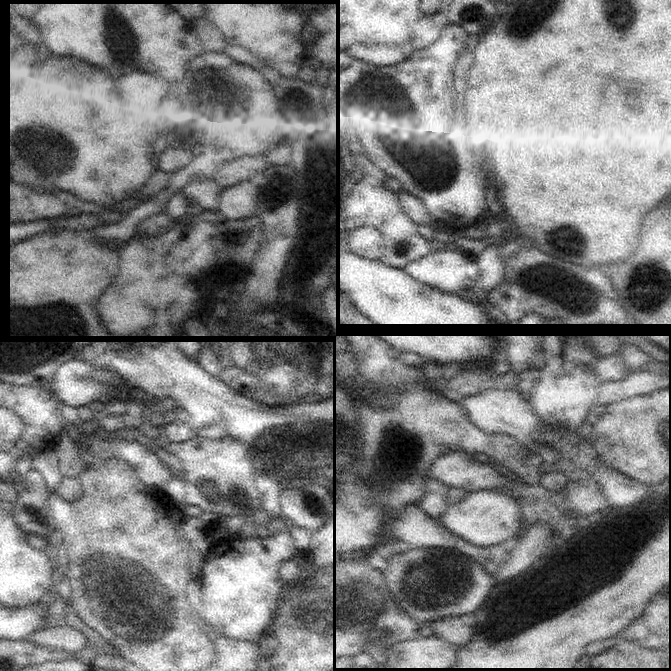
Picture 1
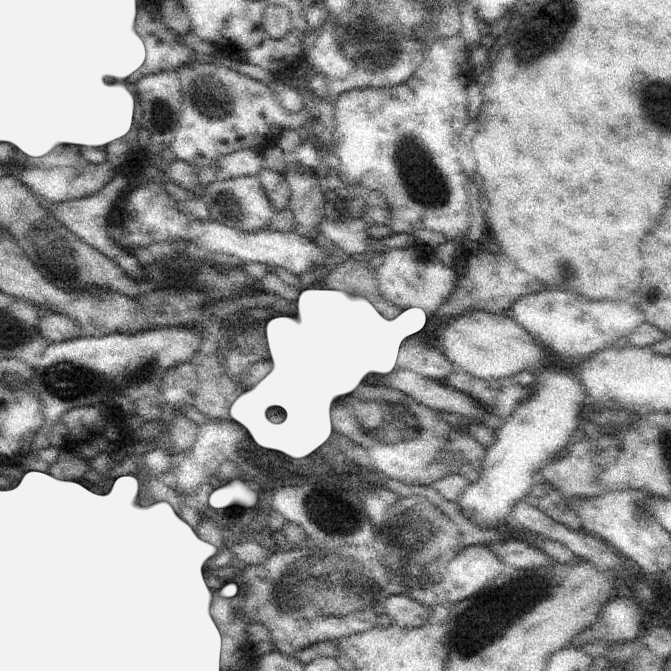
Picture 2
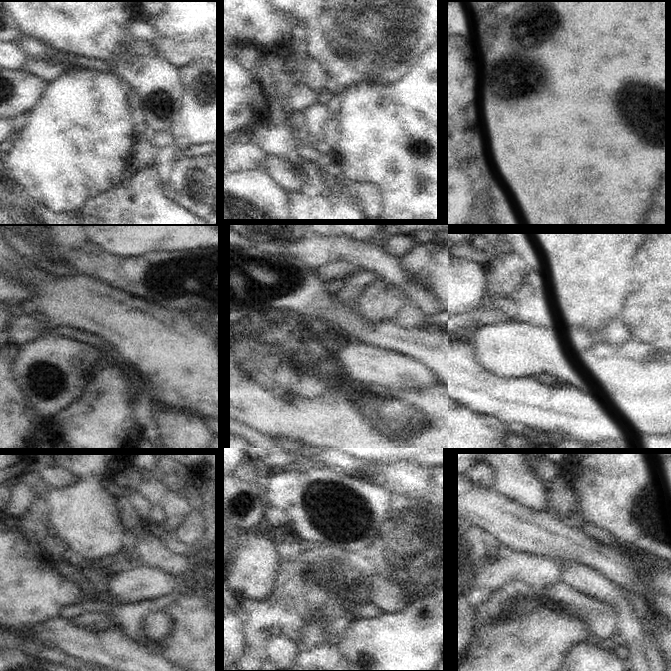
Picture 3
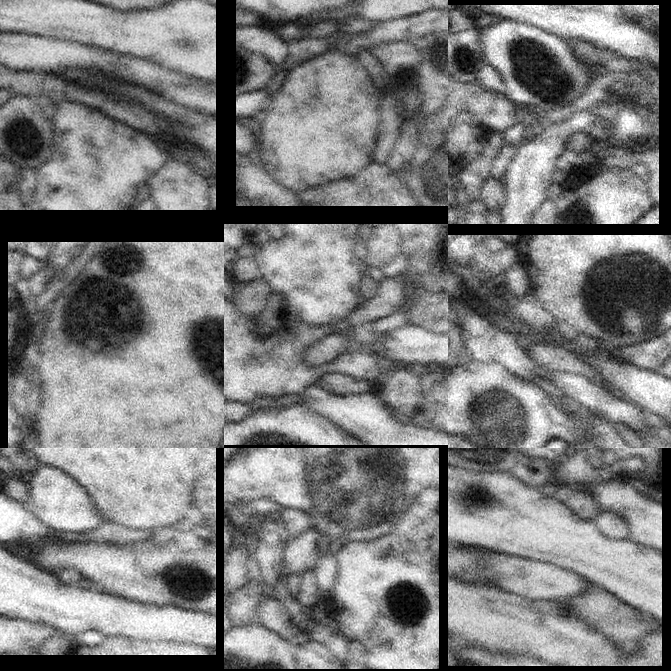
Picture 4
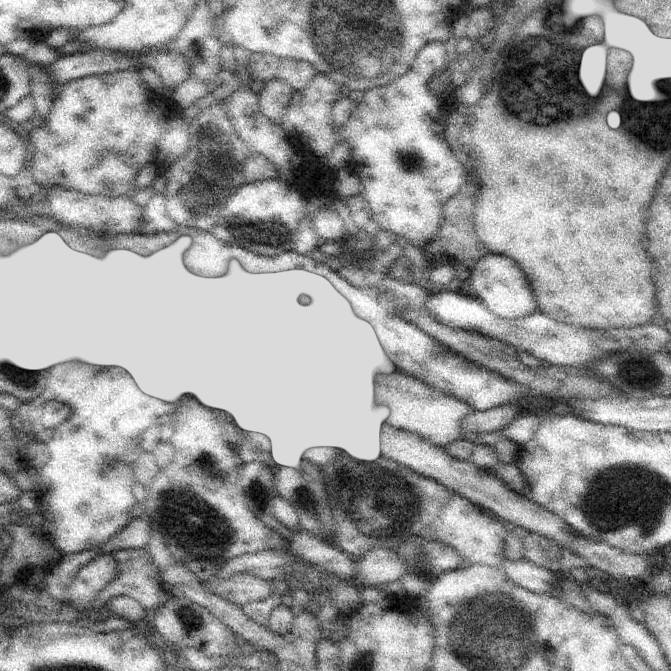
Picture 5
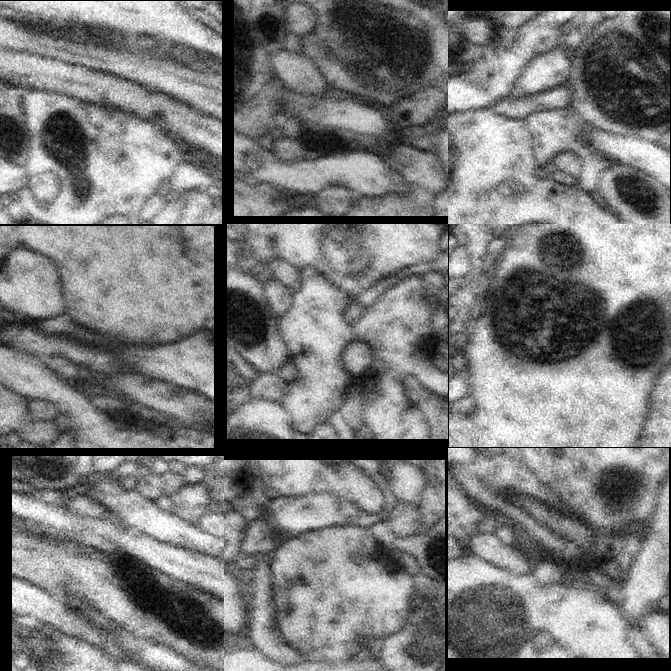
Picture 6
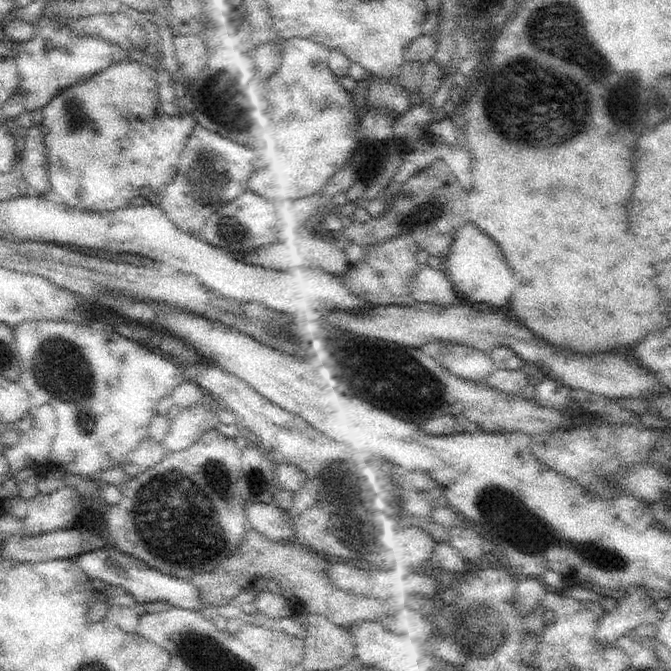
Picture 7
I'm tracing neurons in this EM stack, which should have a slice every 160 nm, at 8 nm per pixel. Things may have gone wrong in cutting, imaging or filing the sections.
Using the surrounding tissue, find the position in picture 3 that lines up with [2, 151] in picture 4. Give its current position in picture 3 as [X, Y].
[8, 390]

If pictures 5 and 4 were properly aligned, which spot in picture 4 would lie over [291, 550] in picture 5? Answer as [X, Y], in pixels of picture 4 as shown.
[502, 107]

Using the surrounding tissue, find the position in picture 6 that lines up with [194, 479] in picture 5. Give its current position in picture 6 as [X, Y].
[640, 42]

